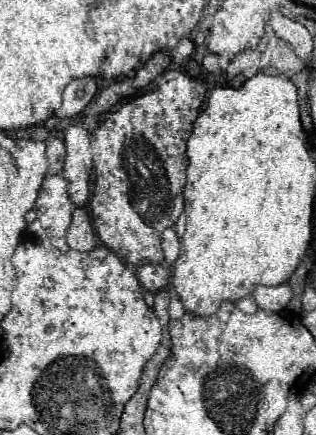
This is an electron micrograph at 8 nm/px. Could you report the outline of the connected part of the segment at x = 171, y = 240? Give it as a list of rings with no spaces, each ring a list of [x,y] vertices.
[[[166,229],[166,231],[162,233],[162,249],[164,249],[166,261],[168,261],[170,265],[174,265],[174,261],[176,261],[178,255],[180,255],[180,241],[178,241],[174,229]]]

